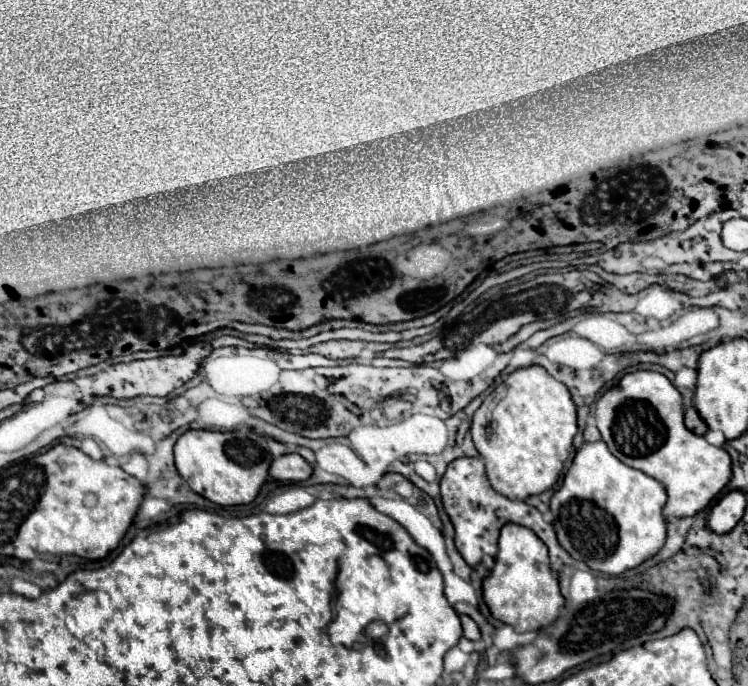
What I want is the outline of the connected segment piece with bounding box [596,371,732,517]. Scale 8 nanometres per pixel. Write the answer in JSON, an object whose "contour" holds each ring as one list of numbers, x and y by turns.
{"contour":[[656,371,626,373,618,381,618,385,604,391,602,397,598,399,596,427,600,429,602,439,614,457,618,457,624,465,640,469,646,475,658,479,666,487,666,493,668,493,668,501,664,505,666,517,670,517,670,515,672,517,692,517,692,515,704,511,732,479,730,455,724,449,710,445,704,437,688,431,684,427,682,395,662,373,656,373]]}

